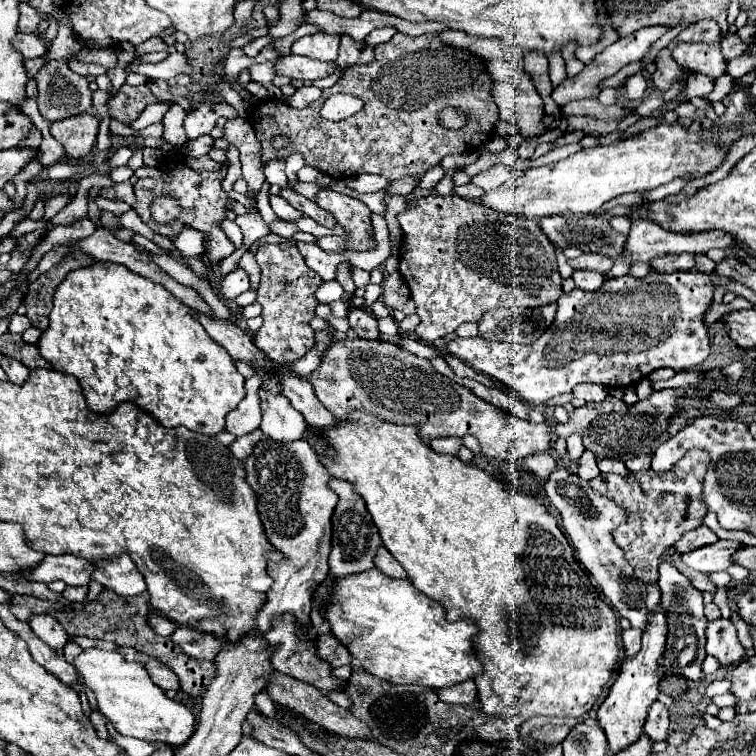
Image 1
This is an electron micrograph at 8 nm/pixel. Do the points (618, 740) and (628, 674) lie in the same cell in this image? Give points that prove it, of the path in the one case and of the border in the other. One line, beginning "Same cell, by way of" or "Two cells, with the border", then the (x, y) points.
Same cell, by way of (620, 708)

